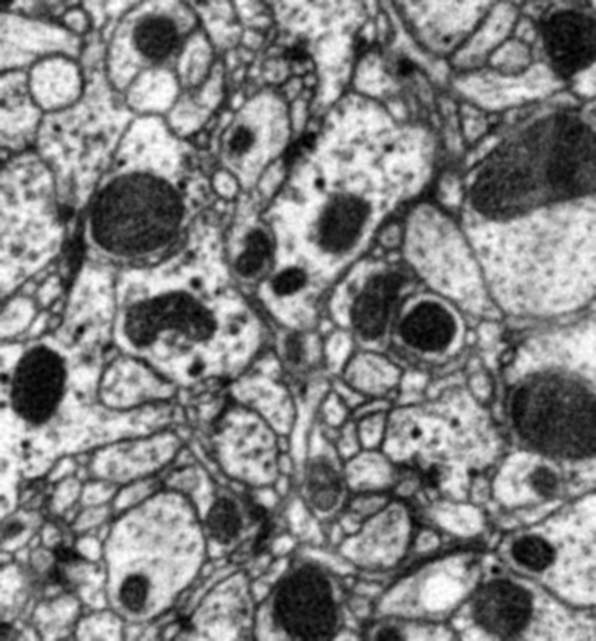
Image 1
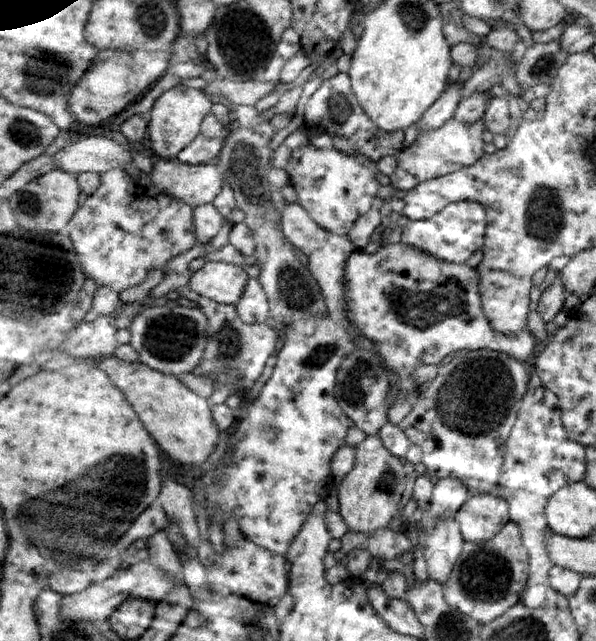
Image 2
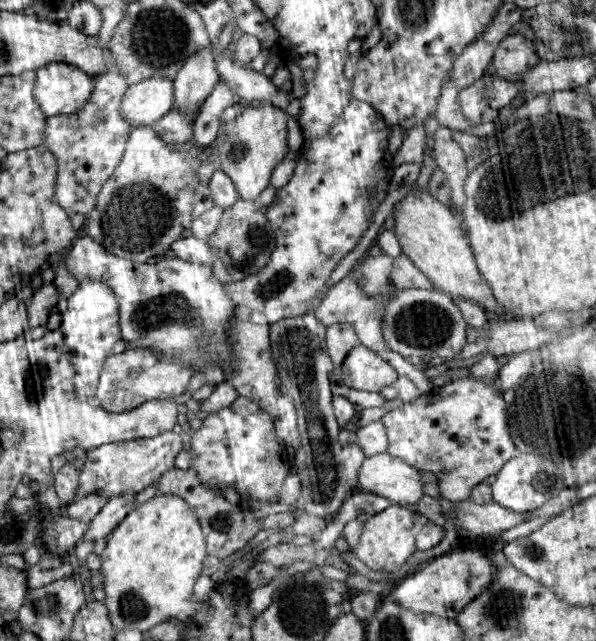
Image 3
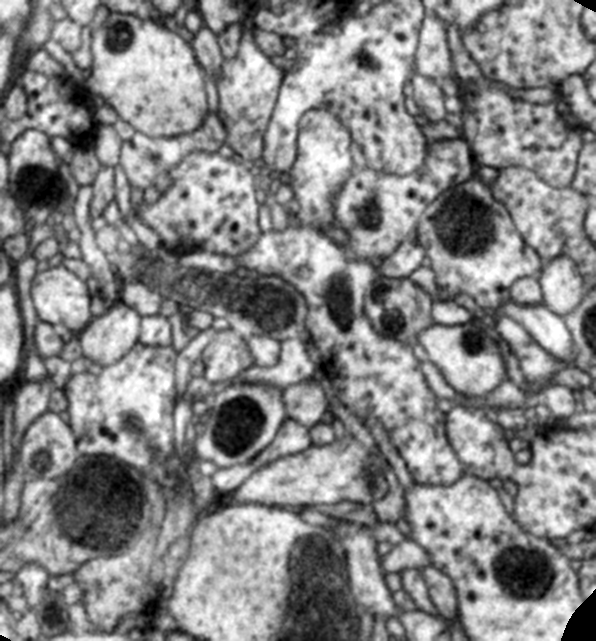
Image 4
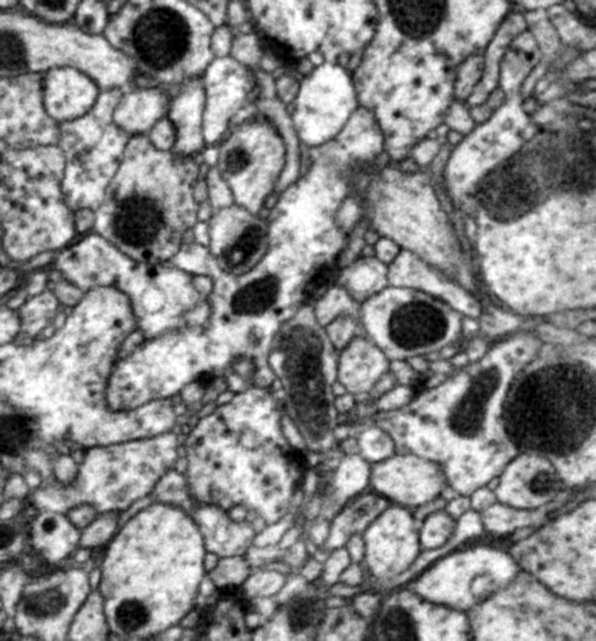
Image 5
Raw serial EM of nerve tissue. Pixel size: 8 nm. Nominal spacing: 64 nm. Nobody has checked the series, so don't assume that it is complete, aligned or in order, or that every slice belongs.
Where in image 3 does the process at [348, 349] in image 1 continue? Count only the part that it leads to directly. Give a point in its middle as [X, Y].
[340, 339]

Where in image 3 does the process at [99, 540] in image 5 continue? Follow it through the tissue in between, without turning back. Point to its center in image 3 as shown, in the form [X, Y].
[102, 526]

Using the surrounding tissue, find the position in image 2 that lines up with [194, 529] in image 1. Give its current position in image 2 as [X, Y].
[365, 97]

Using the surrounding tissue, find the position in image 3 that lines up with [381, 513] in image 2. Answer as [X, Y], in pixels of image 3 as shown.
[249, 117]

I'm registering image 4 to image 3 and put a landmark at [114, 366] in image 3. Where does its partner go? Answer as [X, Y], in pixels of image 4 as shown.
[344, 136]

